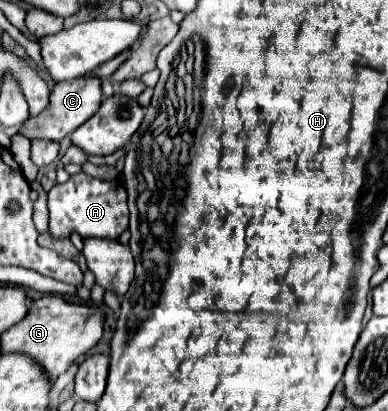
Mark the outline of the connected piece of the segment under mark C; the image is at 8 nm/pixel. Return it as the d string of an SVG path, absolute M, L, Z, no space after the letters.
M84 74L84 76L72 78L72 80L62 80L62 82L54 84L54 88L52 88L52 110L48 110L48 114L44 114L44 118L40 118L40 122L28 120L24 124L24 128L20 128L20 132L28 140L46 138L46 140L60 142L64 136L72 134L84 120L94 116L96 110L100 108L100 102L102 102L102 78L100 76Z

